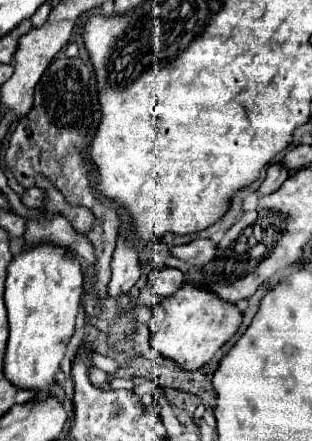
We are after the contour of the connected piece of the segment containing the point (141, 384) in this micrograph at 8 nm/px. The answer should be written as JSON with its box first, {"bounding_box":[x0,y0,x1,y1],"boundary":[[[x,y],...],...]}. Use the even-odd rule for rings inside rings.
{"bounding_box":[132,379,166,409],"boundary":[[[132,379],[134,381],[134,393],[139,397],[140,401],[144,403],[144,405],[148,405],[150,409],[155,409],[154,405],[156,401],[162,401],[162,399],[166,399],[164,397],[164,391],[160,389],[160,387],[156,387],[154,383],[150,383],[148,379]],[[152,395],[154,395],[154,399],[156,401],[152,401]]]}

